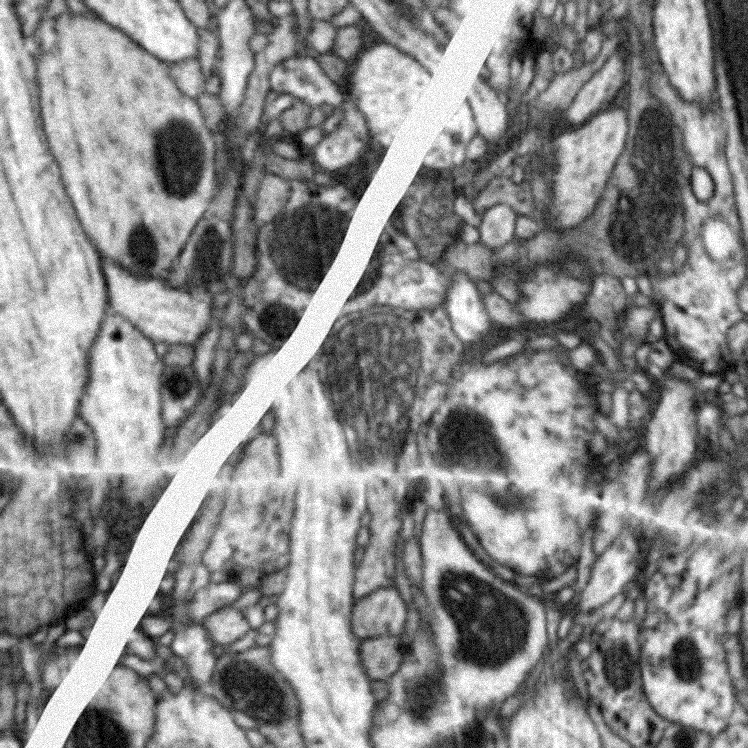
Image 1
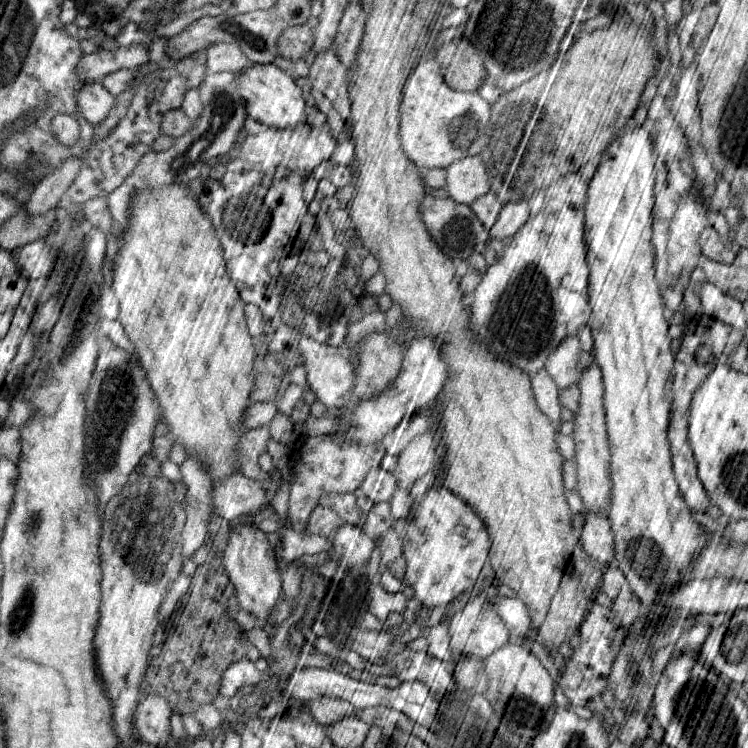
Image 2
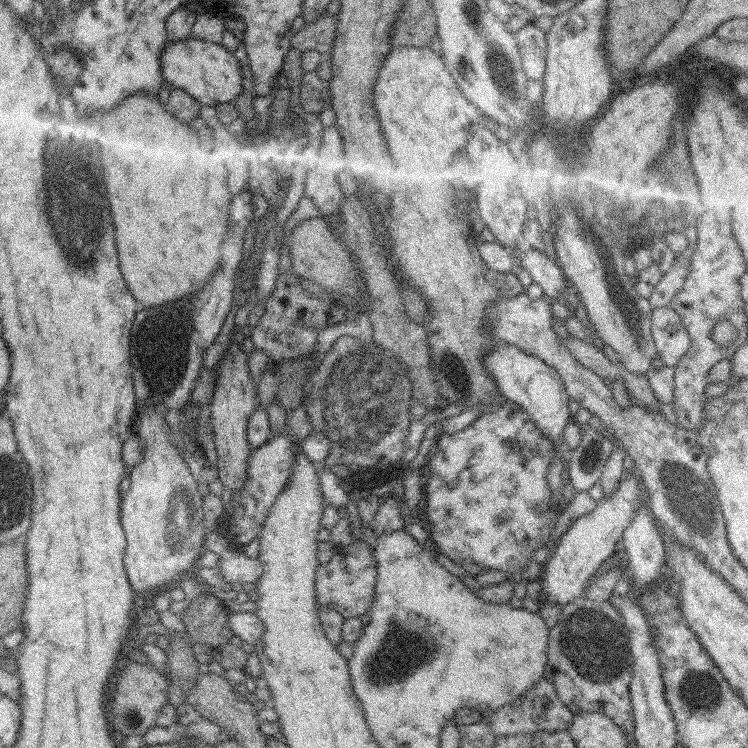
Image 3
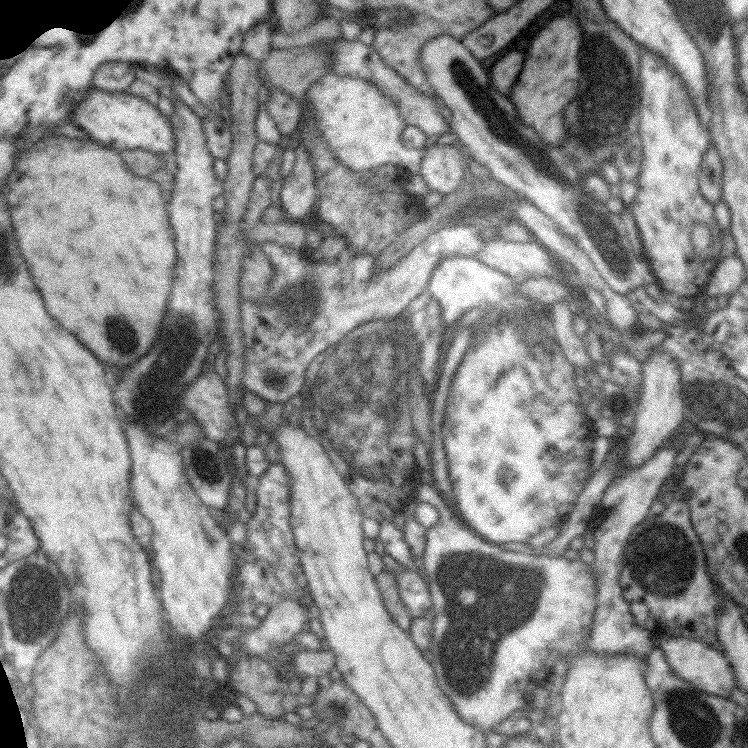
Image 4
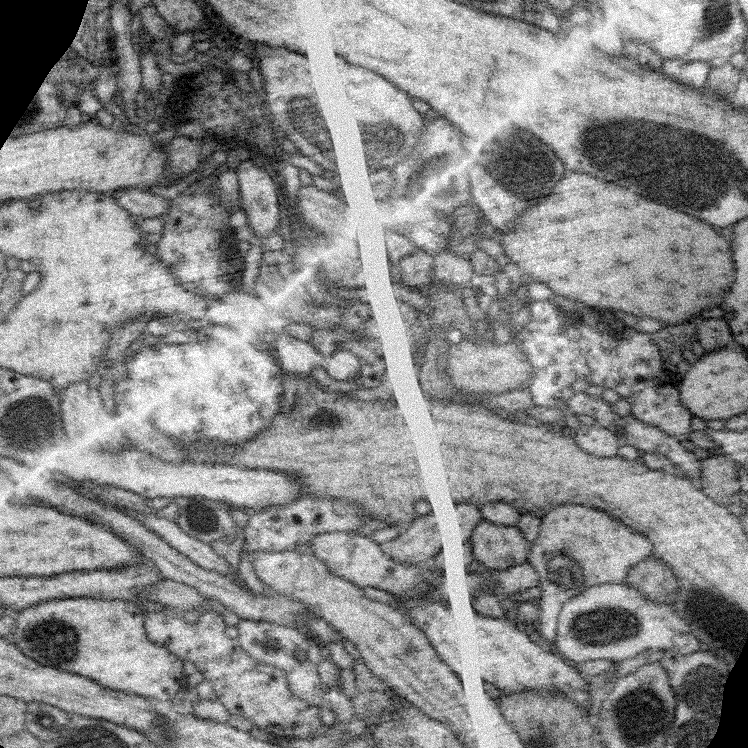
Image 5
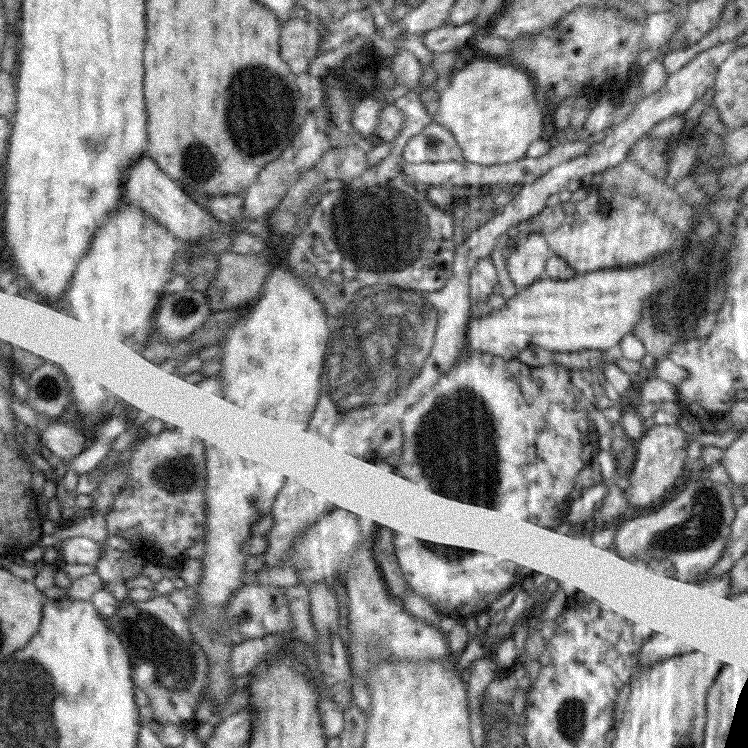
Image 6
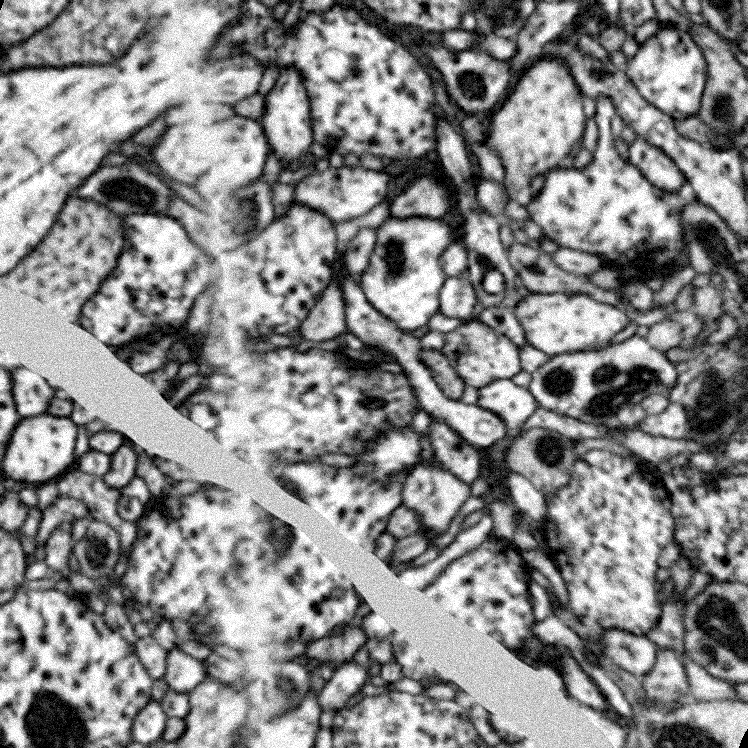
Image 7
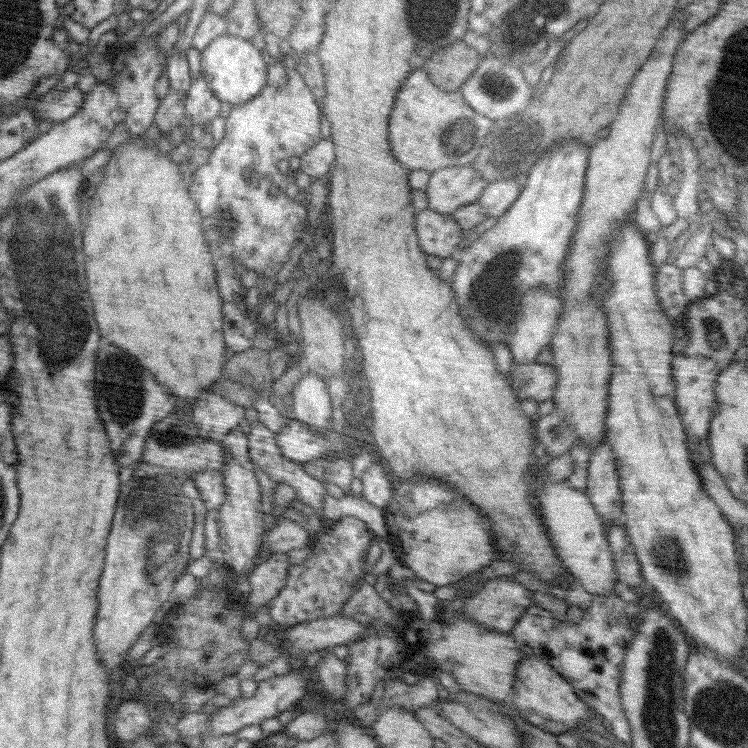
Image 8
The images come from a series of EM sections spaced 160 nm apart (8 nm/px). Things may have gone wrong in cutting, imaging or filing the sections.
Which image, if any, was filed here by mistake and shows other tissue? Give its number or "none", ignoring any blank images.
7

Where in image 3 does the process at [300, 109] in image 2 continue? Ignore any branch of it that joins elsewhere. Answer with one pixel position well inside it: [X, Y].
[211, 74]

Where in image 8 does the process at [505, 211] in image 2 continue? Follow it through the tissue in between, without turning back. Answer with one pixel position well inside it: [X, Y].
[500, 195]

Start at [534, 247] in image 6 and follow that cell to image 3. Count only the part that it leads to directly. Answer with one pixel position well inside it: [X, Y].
[504, 209]

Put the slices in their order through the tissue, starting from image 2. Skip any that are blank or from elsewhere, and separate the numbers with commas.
2, 8, 5, 3, 4, 1, 6

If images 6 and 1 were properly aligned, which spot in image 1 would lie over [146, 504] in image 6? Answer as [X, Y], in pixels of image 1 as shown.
[241, 533]

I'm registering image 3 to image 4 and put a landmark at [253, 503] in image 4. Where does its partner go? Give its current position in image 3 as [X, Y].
[228, 477]

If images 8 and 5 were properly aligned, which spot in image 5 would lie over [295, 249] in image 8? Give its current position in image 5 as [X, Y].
[530, 378]

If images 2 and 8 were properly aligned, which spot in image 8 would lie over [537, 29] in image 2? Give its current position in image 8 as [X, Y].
[536, 41]

